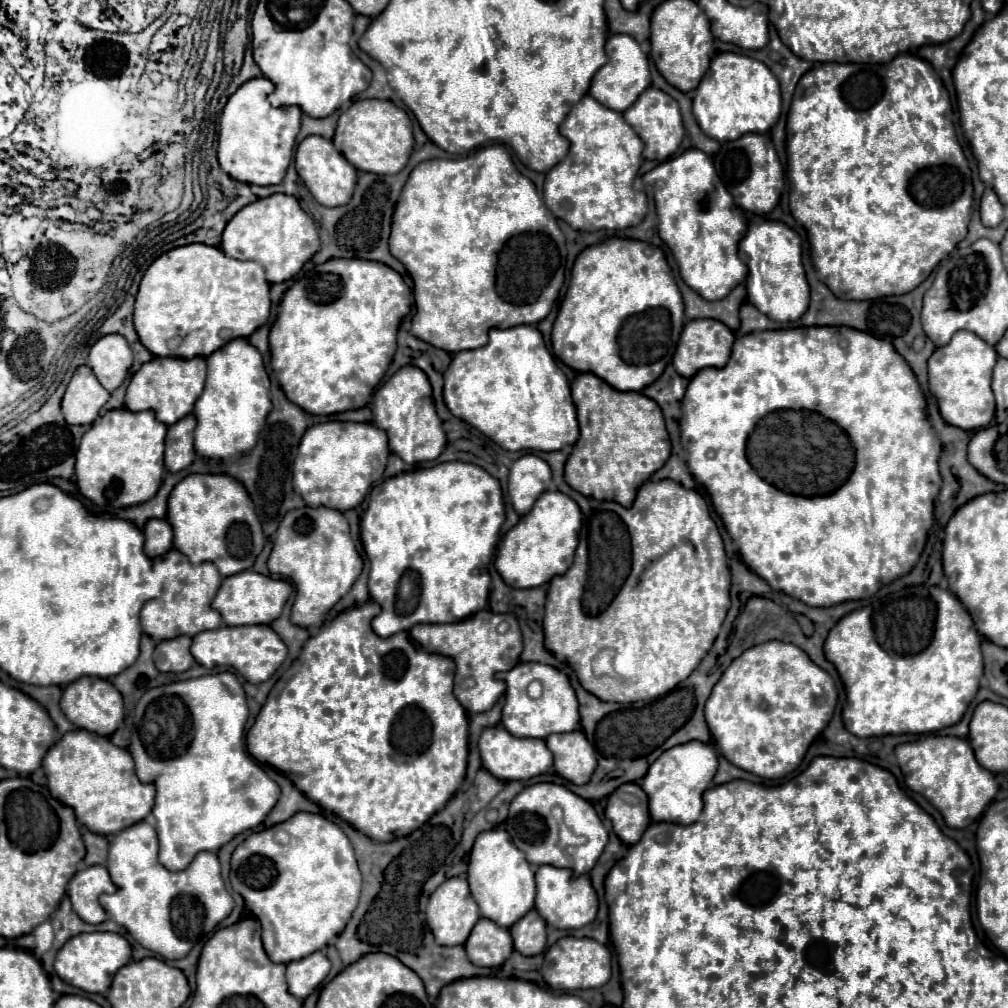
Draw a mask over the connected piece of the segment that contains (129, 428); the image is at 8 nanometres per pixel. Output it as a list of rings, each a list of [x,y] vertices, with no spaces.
[[[112,409],[104,417],[98,417],[84,433],[76,453],[76,485],[85,499],[98,507],[122,509],[146,503],[152,499],[164,479],[164,437],[166,425],[160,423],[152,411],[132,413],[128,409]]]

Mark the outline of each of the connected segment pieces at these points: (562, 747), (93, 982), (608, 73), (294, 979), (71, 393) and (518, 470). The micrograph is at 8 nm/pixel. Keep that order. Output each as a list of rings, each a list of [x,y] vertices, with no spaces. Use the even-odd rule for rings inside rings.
[[[582,731],[548,735],[546,745],[554,755],[554,769],[574,785],[586,785],[596,769],[596,753]]]
[[[80,933],[68,939],[66,945],[58,951],[54,971],[64,983],[78,987],[86,993],[106,993],[112,985],[116,971],[126,963],[130,963],[130,959],[132,949],[124,937],[116,933]]]
[[[610,35],[606,41],[606,55],[608,63],[594,75],[588,93],[596,97],[602,105],[608,105],[608,109],[616,109],[618,113],[622,113],[636,101],[636,97],[640,97],[644,89],[650,87],[648,57],[640,49],[640,45],[628,35]]]
[[[316,951],[300,961],[292,961],[288,963],[286,971],[288,991],[296,999],[306,999],[322,985],[328,973],[330,973],[330,961],[322,951]]]
[[[82,365],[74,371],[72,381],[66,387],[62,399],[64,419],[68,425],[90,425],[108,399],[110,393],[96,381],[92,369]]]
[[[524,455],[510,467],[508,493],[518,515],[532,509],[536,497],[552,487],[552,473],[546,461],[536,455]]]

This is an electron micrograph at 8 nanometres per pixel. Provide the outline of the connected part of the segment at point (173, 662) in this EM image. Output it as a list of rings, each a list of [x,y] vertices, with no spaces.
[[[176,637],[156,645],[154,649],[154,663],[156,669],[162,673],[182,673],[190,669],[194,657],[190,653],[192,639],[190,637]]]

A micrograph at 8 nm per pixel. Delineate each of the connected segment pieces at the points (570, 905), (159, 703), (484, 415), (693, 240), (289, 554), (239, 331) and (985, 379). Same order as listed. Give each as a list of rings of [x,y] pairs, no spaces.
[[[540,865],[536,869],[536,911],[550,927],[556,929],[580,929],[594,921],[598,911],[596,891],[588,875],[572,877],[570,869],[558,869],[552,865]]]
[[[230,671],[156,687],[140,697],[134,709],[138,737],[132,737],[128,751],[134,757],[138,779],[152,783],[156,789],[154,817],[160,839],[160,863],[168,871],[182,871],[192,863],[196,853],[218,851],[238,833],[258,827],[276,805],[280,797],[278,783],[272,781],[246,751],[246,721],[246,695],[240,681]]]
[[[534,325],[492,329],[486,347],[456,353],[444,373],[444,401],[454,417],[470,423],[506,451],[560,451],[564,445],[574,445],[580,437],[570,383],[548,353],[542,333]]]
[[[688,149],[682,155],[668,159],[648,171],[642,181],[652,187],[658,213],[658,233],[672,249],[684,283],[690,289],[696,289],[696,293],[700,293],[700,297],[706,301],[720,301],[720,297],[726,297],[732,291],[732,285],[744,283],[748,267],[738,257],[738,241],[746,233],[746,221],[742,219],[742,211],[734,205],[732,195],[724,189],[724,185],[720,185],[720,177],[716,177],[716,169],[710,157],[700,149]]]
[[[302,507],[286,513],[278,531],[272,537],[274,549],[268,559],[270,573],[278,573],[296,587],[292,605],[292,623],[304,629],[324,623],[326,613],[350,591],[362,571],[346,517],[328,507]]]
[[[192,243],[176,247],[158,257],[142,277],[136,309],[134,327],[142,345],[156,357],[208,357],[220,345],[232,341],[232,337],[248,337],[270,317],[270,285],[264,279],[264,269],[256,261],[238,261],[226,257],[218,247]]]
[[[970,331],[956,333],[948,345],[938,347],[932,353],[932,357],[928,359],[930,391],[934,393],[940,407],[940,415],[946,423],[966,431],[974,431],[980,427],[988,427],[994,421],[996,405],[990,381],[996,361],[996,349]]]

